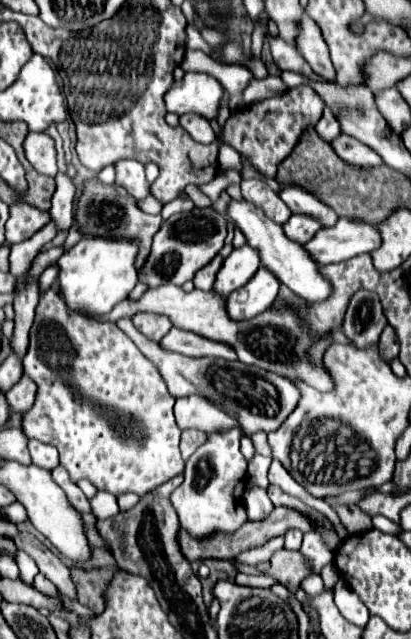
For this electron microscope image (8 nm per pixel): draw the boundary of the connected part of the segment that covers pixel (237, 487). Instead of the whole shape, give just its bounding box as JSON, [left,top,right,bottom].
[171,428,247,538]

